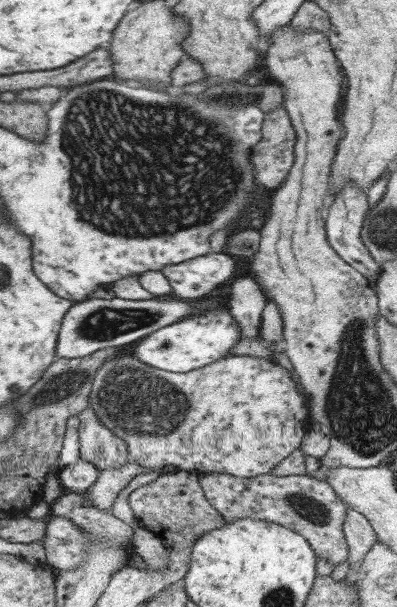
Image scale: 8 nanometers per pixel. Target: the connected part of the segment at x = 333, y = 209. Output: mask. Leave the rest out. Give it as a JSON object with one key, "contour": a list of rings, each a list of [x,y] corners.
{"contour":[[[348,182],[344,186],[344,190],[338,192],[330,201],[331,203],[328,203],[326,207],[328,241],[344,259],[344,262],[348,263],[351,267],[355,267],[356,272],[363,275],[373,288],[381,270],[360,239],[361,224],[364,222],[368,210],[366,193],[364,190],[356,188],[354,182]]]}

